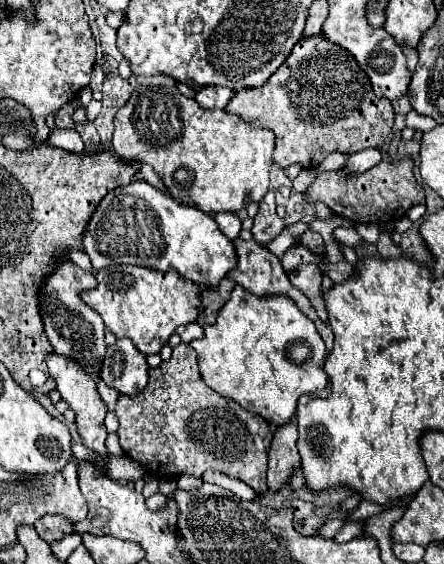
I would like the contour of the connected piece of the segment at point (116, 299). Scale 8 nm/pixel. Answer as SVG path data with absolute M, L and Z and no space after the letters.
M118 265L98 271L96 279L98 287L82 291L82 301L102 317L108 331L112 331L116 337L132 339L138 351L144 355L160 353L180 325L196 321L198 317L198 295L202 289L194 281L184 281L176 269L162 273L136 265Z

